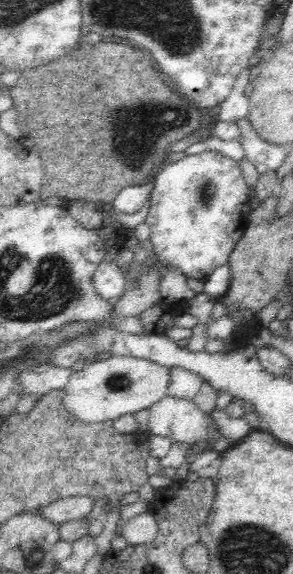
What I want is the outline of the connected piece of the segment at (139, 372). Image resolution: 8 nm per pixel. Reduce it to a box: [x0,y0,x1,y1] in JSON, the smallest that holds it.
[63,355,171,423]

